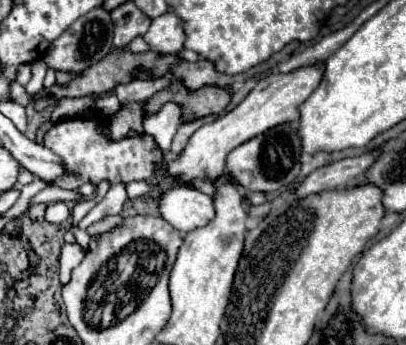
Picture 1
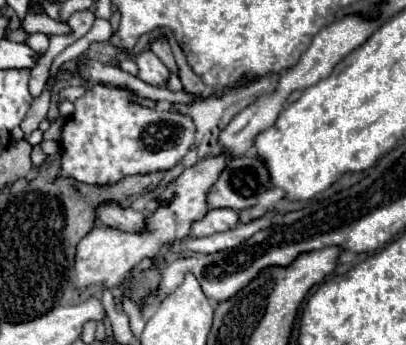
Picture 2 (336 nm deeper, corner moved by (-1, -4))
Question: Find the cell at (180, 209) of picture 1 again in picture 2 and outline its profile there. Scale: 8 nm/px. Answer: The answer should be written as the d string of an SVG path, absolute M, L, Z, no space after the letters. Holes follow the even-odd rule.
M211 208L201 220L195 220L191 224L191 232L195 238L211 236L211 234L235 228L237 220L239 220L237 212L231 208Z

